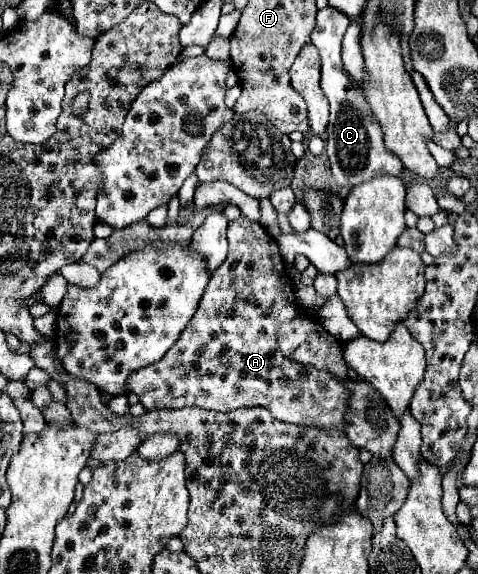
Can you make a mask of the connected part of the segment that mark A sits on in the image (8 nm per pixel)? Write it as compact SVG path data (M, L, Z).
M237 218L233 222L229 222L227 226L227 240L229 240L229 256L227 260L219 266L219 270L215 270L215 274L211 274L211 280L205 288L205 294L201 298L201 304L195 312L195 316L191 318L191 326L187 326L187 330L183 330L183 334L179 336L179 342L155 364L151 366L145 366L143 370L137 370L133 376L131 376L131 392L135 392L141 400L141 404L147 408L147 410L157 410L157 408L185 408L185 406L197 406L197 408L203 408L203 410L217 410L217 412L231 412L235 408L245 408L245 406L261 406L265 410L269 410L277 420L281 422L287 422L287 424L299 424L299 426L315 426L315 428L327 428L327 430L339 430L343 432L345 430L345 412L347 412L347 400L349 400L349 390L347 390L347 384L339 378L335 378L335 374L331 374L329 370L323 370L323 382L321 382L321 370L317 370L315 366L305 366L305 364L299 364L299 362L293 362L289 358L285 358L277 346L277 328L281 322L285 320L291 320L297 316L297 300L295 300L295 294L293 294L293 284L291 280L287 278L285 274L285 264L283 264L283 258L279 254L279 246L277 242L267 234L267 230L257 224L257 222L251 222L247 218Z

